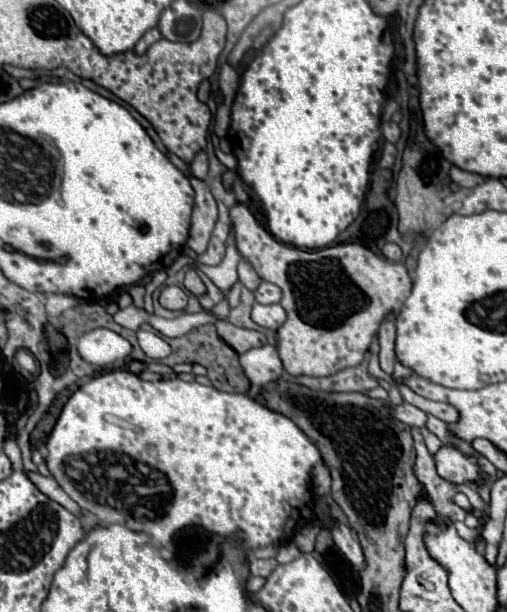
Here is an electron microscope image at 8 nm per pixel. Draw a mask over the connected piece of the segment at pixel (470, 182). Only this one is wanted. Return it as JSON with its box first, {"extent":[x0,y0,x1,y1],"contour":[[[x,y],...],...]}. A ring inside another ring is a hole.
{"extent":[450,166,486,188],"contour":[[[452,166],[450,170],[450,178],[460,184],[460,186],[466,186],[466,188],[472,188],[476,184],[482,184],[486,180],[486,176],[480,176],[480,174],[472,174],[472,172],[466,172],[466,170],[460,170],[458,166]]]}

